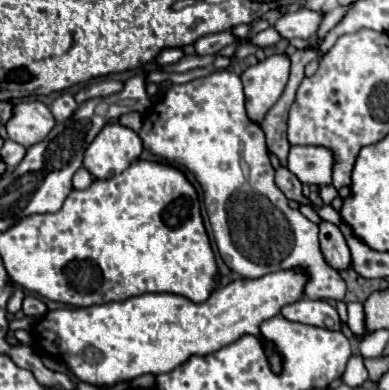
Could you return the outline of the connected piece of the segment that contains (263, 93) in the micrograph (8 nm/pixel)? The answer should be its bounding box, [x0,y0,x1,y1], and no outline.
[242,54,290,124]

